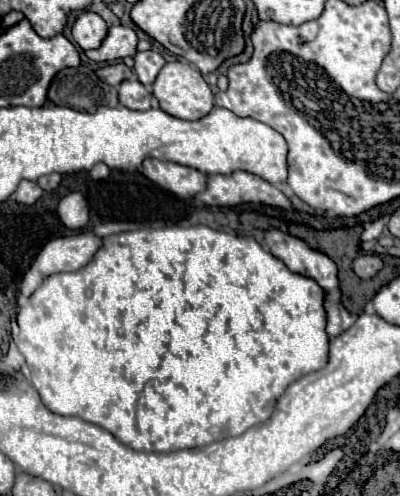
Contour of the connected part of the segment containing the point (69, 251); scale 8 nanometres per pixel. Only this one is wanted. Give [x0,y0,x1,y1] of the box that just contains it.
[20,231,102,297]

